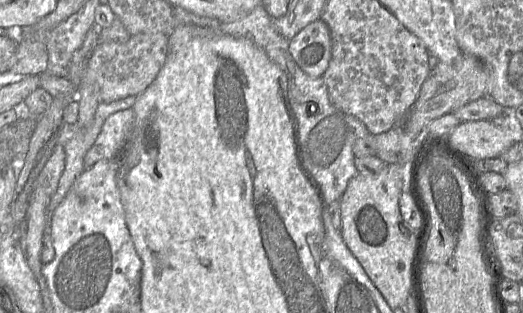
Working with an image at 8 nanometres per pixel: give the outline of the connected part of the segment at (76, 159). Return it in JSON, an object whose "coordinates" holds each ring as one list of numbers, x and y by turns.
{"coordinates":[[129,96,112,102,100,102,94,119,88,125,78,126,75,124,72,127,60,127,57,143,62,143,65,149,65,168,55,192,51,195,47,210,47,220,44,218,42,224,48,235,53,212,72,187,76,178,85,170,85,154,97,139,105,120,117,111,132,108,135,100,136,96]]}

